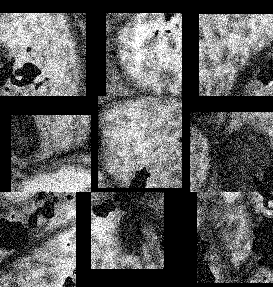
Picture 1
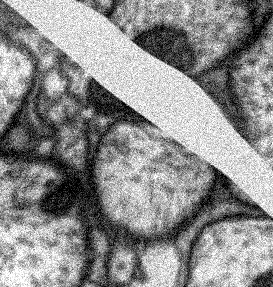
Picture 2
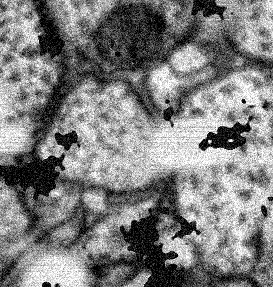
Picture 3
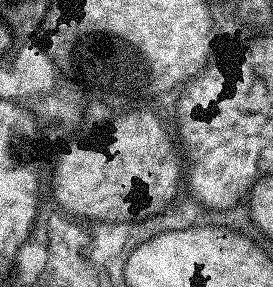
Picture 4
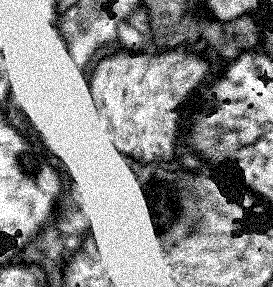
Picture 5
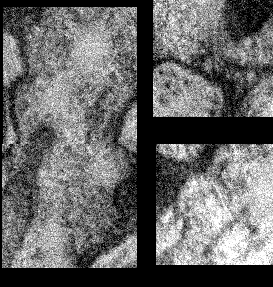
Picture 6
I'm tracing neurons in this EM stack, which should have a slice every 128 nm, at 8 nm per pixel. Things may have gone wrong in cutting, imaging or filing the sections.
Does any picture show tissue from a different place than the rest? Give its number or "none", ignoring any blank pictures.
6

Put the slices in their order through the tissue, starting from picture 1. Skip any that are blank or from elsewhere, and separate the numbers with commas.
1, 2, 4, 3, 5

